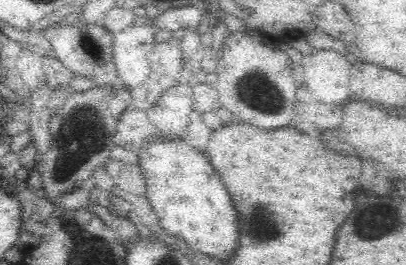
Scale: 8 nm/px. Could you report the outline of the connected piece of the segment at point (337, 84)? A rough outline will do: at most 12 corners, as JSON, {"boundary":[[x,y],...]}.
{"boundary":[[327,50],[305,58],[299,88],[315,100],[347,102],[351,64]]}

